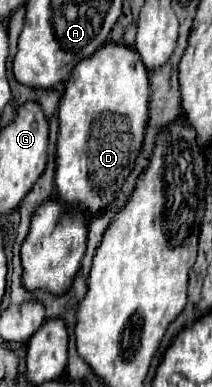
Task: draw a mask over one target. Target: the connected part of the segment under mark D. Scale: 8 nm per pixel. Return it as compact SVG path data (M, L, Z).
M104 44L94 52L94 56L76 64L58 108L60 132L56 144L56 188L62 202L92 216L114 200L114 194L128 178L142 148L144 128L148 122L148 92L148 70L138 52L126 44Z

